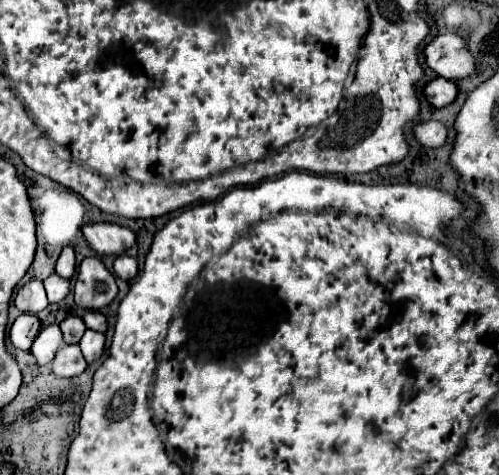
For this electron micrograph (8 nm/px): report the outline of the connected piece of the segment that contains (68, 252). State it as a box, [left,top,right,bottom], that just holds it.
[55,247,75,279]

